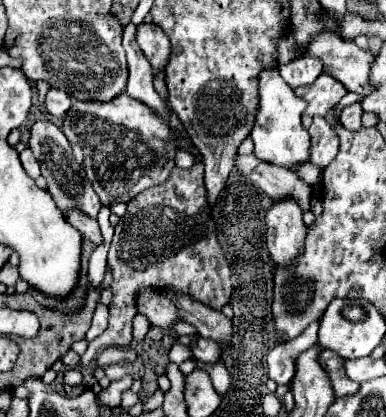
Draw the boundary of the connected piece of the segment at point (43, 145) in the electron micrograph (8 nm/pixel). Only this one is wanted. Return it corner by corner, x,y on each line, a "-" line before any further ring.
44,118
44,120
38,120
38,122
34,122
32,128
30,128
28,148
32,150
32,154
34,154
36,160
40,162
42,176
44,176
46,182
48,182
48,192
52,194
56,206
58,206
62,212
66,212
68,208
78,208
78,210
82,210
86,216
96,218
102,204
100,204
96,192
92,190
92,184
90,184
90,180
86,178
84,168
80,168
80,166
74,162
72,146
70,146
68,138
64,136
64,132
62,132
52,120
46,120
46,118

